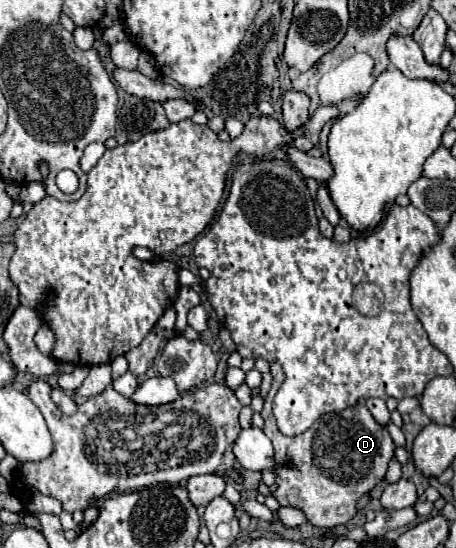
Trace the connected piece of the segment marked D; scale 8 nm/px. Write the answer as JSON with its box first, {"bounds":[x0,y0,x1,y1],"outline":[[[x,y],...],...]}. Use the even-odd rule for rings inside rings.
{"bounds":[264,363,394,529],"outline":[[[280,363],[270,365],[274,381],[272,387],[264,399],[264,433],[272,439],[272,445],[276,447],[276,459],[278,463],[294,461],[294,469],[280,467],[274,471],[278,489],[274,491],[274,497],[282,507],[294,507],[300,509],[308,523],[332,529],[338,525],[348,523],[356,515],[356,503],[362,495],[370,493],[378,481],[384,479],[388,461],[394,457],[394,441],[388,435],[386,427],[378,425],[370,411],[364,405],[348,407],[340,413],[324,415],[324,419],[318,419],[308,431],[296,437],[286,437],[278,431],[276,419],[272,415],[272,401],[278,391],[278,387],[284,381],[284,371]]]}

